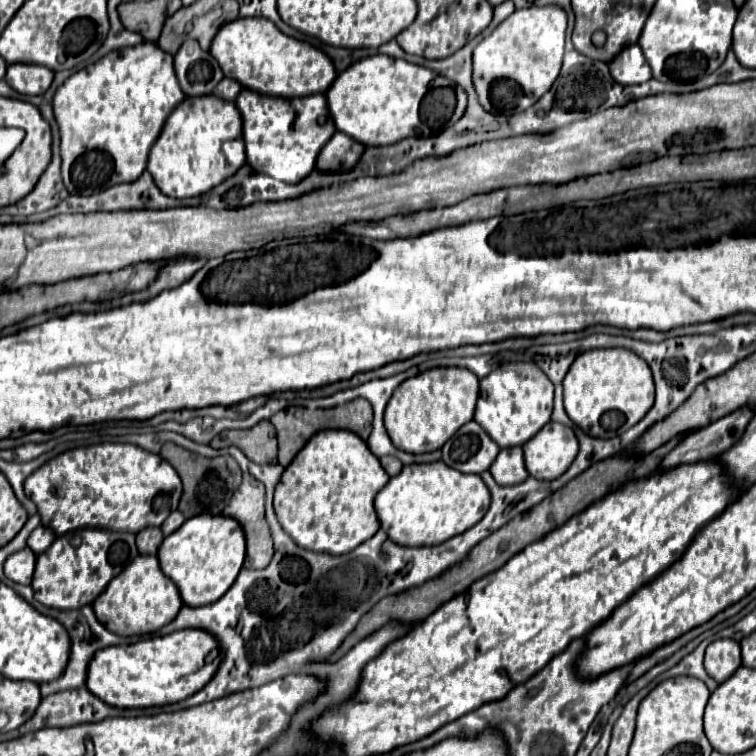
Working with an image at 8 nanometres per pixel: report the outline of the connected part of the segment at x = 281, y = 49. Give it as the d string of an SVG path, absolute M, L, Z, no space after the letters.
M238 18L218 32L212 42L210 54L218 60L228 78L238 80L244 88L268 96L296 98L310 94L324 94L326 86L338 76L332 60L308 42L294 40L282 34L266 18Z

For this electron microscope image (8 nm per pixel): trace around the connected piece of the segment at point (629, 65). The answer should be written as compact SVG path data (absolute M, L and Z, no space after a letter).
M638 44L628 46L626 50L622 50L618 56L614 56L610 62L610 74L618 84L642 84L646 80L652 78L650 74L650 66L642 56L642 50Z

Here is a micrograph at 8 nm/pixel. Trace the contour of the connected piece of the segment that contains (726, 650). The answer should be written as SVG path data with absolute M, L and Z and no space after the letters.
M720 638L706 648L704 668L718 684L728 680L740 666L742 666L740 644L736 640Z

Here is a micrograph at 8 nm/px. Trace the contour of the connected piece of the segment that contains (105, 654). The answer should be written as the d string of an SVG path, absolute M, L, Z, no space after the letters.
M186 628L168 636L140 640L128 646L110 646L94 654L88 666L88 690L114 708L164 706L190 698L210 682L222 664L218 638L206 630Z

